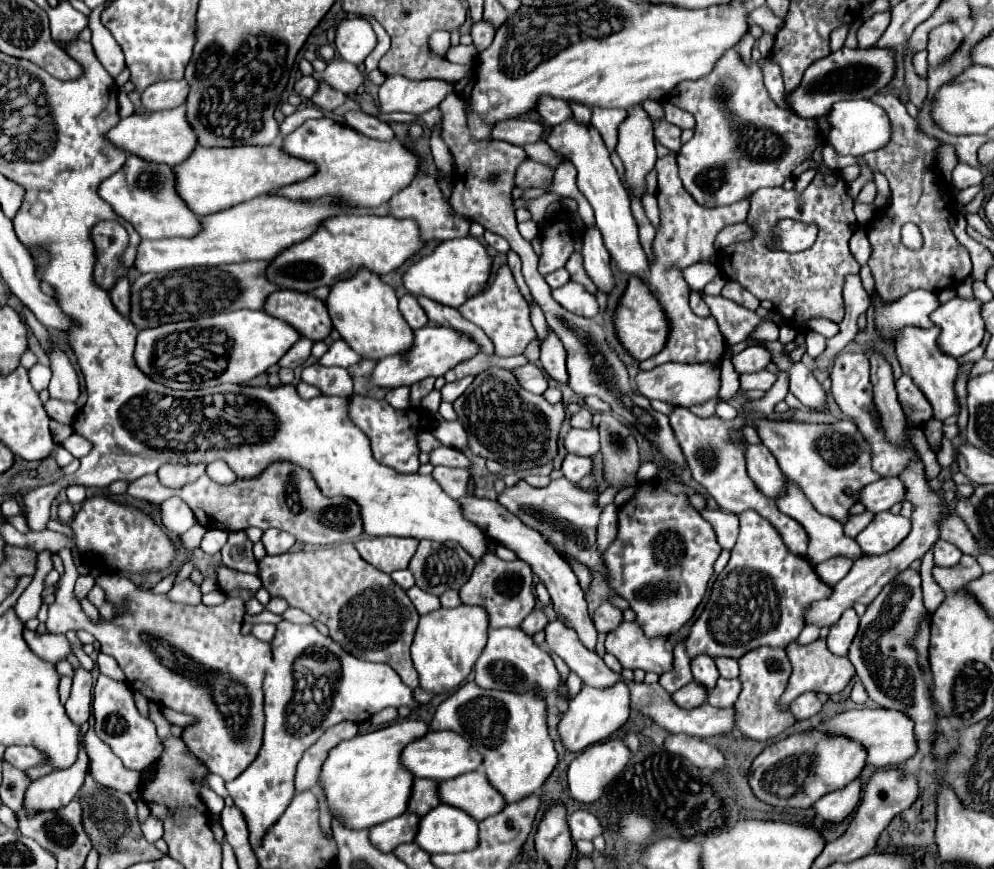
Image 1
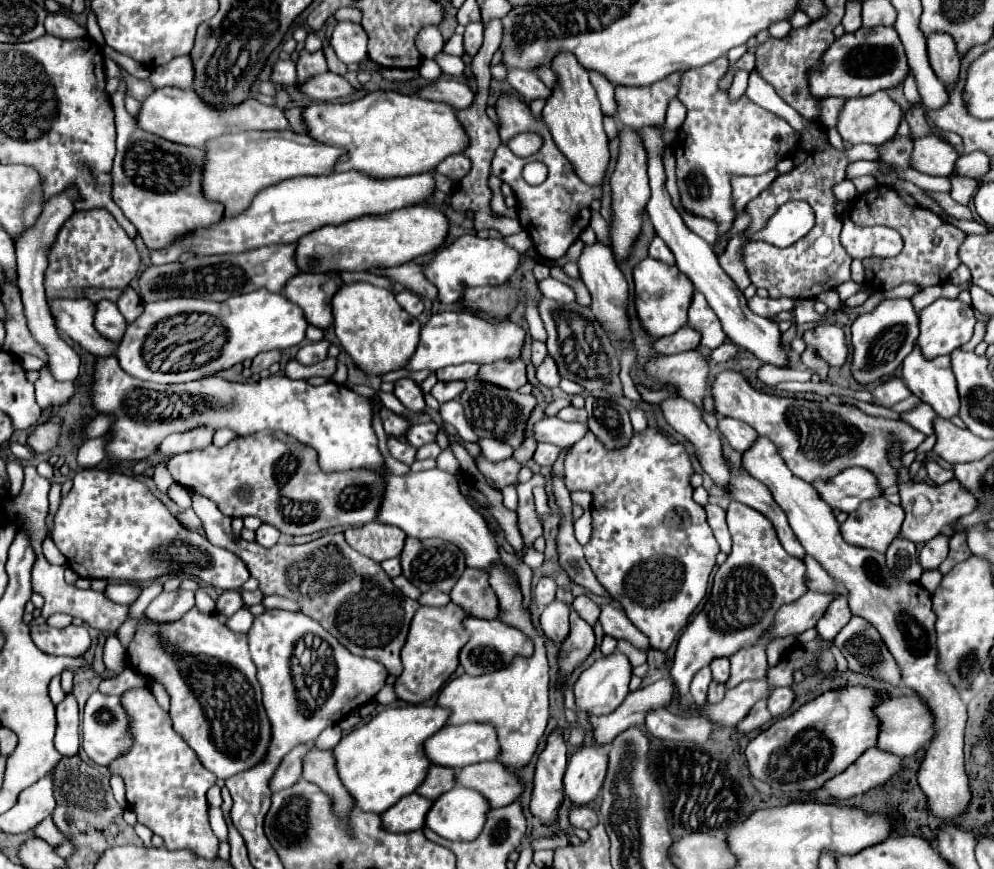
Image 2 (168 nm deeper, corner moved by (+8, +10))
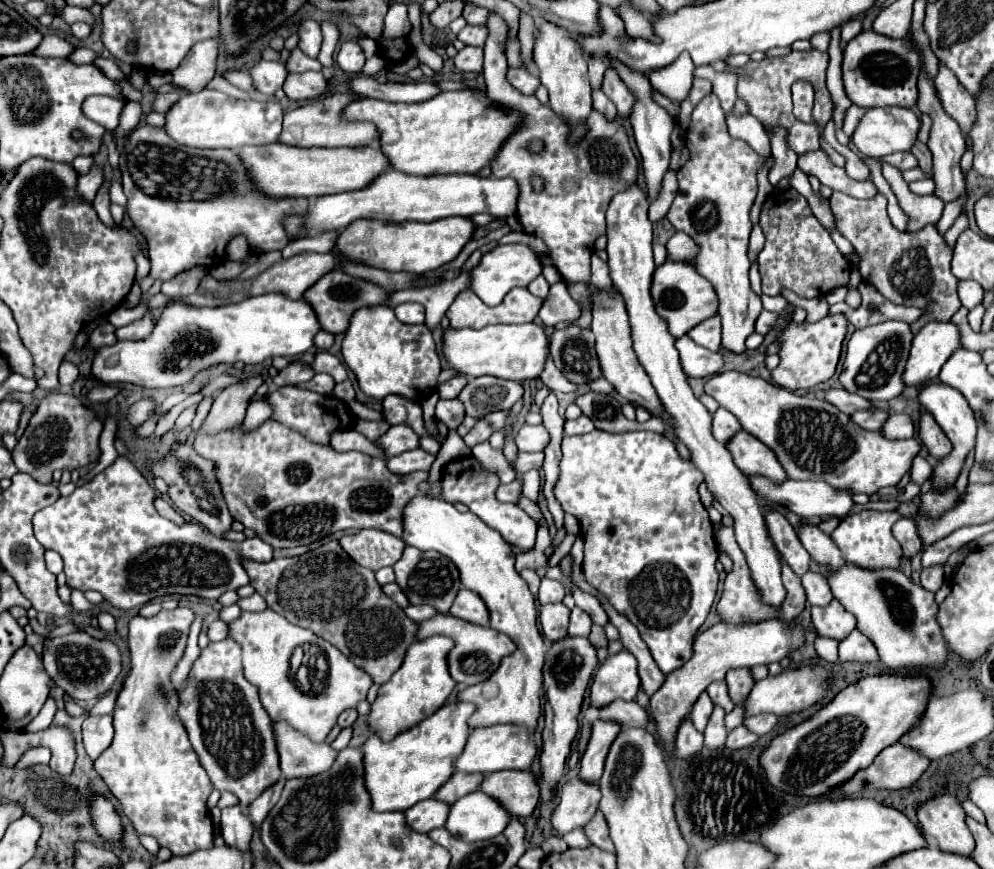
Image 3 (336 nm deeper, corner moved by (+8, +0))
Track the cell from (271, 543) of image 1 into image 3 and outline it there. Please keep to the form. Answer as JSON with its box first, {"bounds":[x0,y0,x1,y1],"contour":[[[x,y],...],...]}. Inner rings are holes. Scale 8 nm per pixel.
{"bounds":[34,457,272,611],"contour":[[[118,457],[88,483],[76,487],[72,495],[60,497],[56,503],[38,511],[34,515],[34,535],[44,549],[52,549],[62,555],[70,587],[76,585],[80,591],[98,591],[112,607],[122,611],[140,607],[162,595],[198,595],[204,599],[218,599],[226,591],[249,584],[248,573],[242,565],[244,559],[258,563],[272,559],[272,547],[258,537],[244,539],[240,543],[226,541],[204,529],[200,523],[186,521],[184,525],[176,525],[174,521],[160,517],[154,509],[154,489],[126,457]]]}

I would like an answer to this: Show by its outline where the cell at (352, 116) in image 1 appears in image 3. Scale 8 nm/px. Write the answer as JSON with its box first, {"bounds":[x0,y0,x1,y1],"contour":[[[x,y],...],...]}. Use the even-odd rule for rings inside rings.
{"bounds":[284,71,328,101],"contour":[[[304,71],[304,73],[288,73],[284,83],[284,93],[292,101],[316,99],[328,91],[328,83],[322,73]]]}

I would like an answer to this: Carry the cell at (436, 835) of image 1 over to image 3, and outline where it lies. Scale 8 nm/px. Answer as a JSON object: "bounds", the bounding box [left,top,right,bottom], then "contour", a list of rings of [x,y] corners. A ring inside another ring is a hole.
{"bounds":[446,791,512,841],"contour":[[[484,791],[468,793],[452,805],[446,829],[462,839],[480,841],[492,839],[506,829],[512,815]]]}

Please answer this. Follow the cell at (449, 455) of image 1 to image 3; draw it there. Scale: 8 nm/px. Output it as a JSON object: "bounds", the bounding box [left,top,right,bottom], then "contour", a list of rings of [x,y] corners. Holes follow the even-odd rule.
{"bounds":[376,423,420,459],"contour":[[[400,423],[400,425],[390,427],[382,437],[378,437],[376,445],[384,451],[386,459],[392,459],[404,451],[416,449],[418,441],[420,441],[420,437],[408,425]]]}

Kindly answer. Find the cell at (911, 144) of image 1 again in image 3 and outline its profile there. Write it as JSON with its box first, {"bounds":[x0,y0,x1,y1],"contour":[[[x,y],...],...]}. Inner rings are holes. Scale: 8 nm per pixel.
{"bounds":[830,191,960,333],"contour":[[[832,191],[830,197],[836,227],[856,249],[860,257],[860,273],[866,283],[874,285],[890,303],[924,309],[922,317],[910,325],[912,333],[918,333],[930,321],[950,321],[960,309],[956,293],[958,279],[950,271],[952,251],[944,243],[944,237],[934,225],[924,227],[918,233],[906,233],[892,227],[886,213],[886,197],[876,195],[868,201],[848,197],[840,191]]]}

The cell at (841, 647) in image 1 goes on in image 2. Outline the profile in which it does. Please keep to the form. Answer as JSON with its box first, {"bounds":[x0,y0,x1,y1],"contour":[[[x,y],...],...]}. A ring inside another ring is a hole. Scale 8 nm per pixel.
{"bounds":[816,595,852,641],"contour":[[[840,595],[830,603],[822,621],[816,625],[816,629],[818,629],[820,637],[824,637],[826,641],[832,641],[840,633],[840,629],[850,621],[850,617],[852,617],[852,613],[848,609],[848,601],[844,595]]]}

